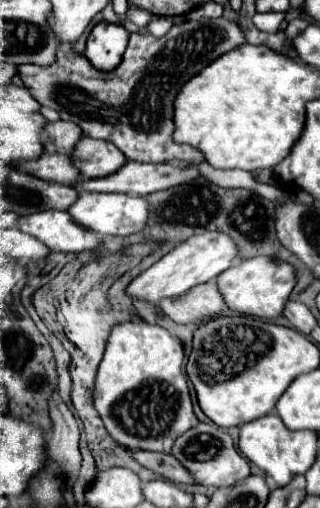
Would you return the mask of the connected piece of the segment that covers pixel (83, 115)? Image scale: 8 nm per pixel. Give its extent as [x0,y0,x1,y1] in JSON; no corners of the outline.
[20,18,246,162]

